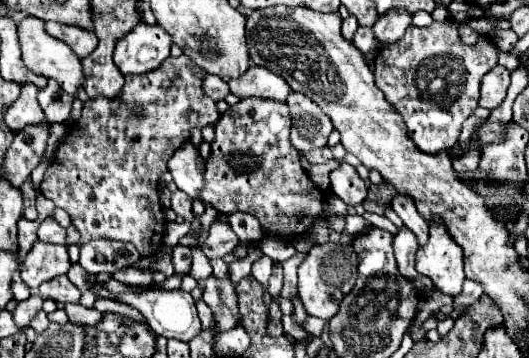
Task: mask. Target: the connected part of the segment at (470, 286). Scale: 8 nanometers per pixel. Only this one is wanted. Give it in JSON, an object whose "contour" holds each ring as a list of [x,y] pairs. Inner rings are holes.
{"contour":[[[465,279],[465,285],[463,285],[463,297],[455,297],[455,307],[461,307],[461,305],[473,305],[479,297],[483,295],[483,287],[471,279]]]}

